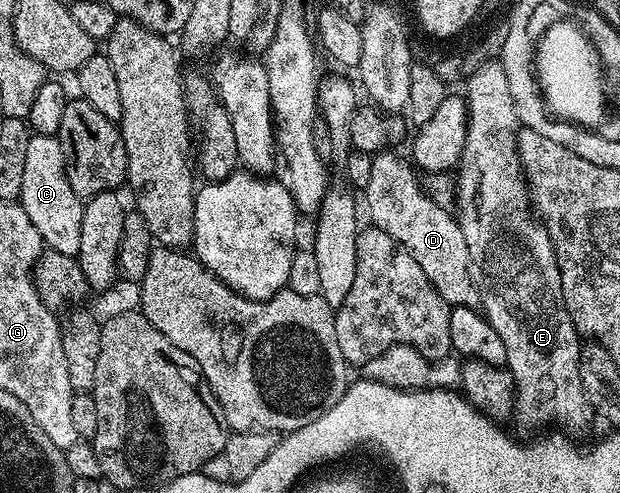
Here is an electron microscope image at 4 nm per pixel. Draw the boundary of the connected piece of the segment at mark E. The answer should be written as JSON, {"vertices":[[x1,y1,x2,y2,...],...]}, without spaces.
{"vertices":[[489,60,478,67,466,78,468,87,462,91,462,97,468,108,468,131,466,140,462,148,458,165,454,170,454,217,456,223,462,230,462,240,466,240,466,252,470,256,470,276,474,280,476,290,480,293,479,309,482,311,488,323,502,336,502,344,506,344,506,369,514,376,516,385,516,408,515,413,520,414,524,422,529,422,532,426,540,426,543,422,557,422,559,429,564,432,580,430,588,421,593,421,594,415,590,400,586,400,586,392,582,392,582,380,580,379,580,348,582,339,576,333,574,324,570,320,570,312,564,303,562,296,562,280,560,279,560,269,556,259,556,250,552,247,552,241,548,235,548,229,539,217,534,213,530,205,530,195,528,192,528,182,524,179,524,168,520,164,520,152,518,149,518,131,522,123,520,114,514,108,514,100,510,97,510,84,506,81,506,72,502,69,499,61]]}

